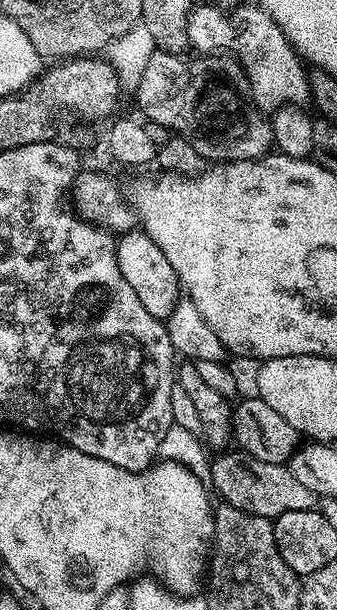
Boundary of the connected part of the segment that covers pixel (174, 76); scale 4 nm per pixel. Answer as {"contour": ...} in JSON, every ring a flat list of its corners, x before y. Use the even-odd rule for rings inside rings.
{"contour":[[158,49,154,52,151,61,147,64,147,69,144,70,143,77,140,78,139,85,135,90,138,109,141,110,155,126,166,127,167,130,173,131,169,133,172,133,174,136,189,140,202,160,213,159,209,161,212,161,214,164,234,163,240,159,260,159,262,155,270,154,271,148,273,147,273,124,267,118,266,112,262,111,261,108,257,106,256,101,253,100,249,82,247,81,245,71,242,69,240,63,225,53,205,53,200,57,197,57,201,59,185,58,186,56,184,54,173,54]]}

